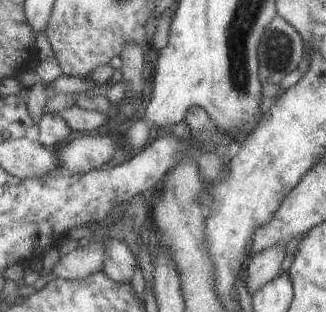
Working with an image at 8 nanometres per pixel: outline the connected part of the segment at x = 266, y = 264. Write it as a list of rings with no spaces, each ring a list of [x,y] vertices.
[[[282,243],[270,245],[264,247],[258,255],[252,256],[246,267],[246,280],[244,280],[248,295],[252,295],[252,292],[260,289],[262,285],[266,285],[278,273],[284,258],[284,247]]]

